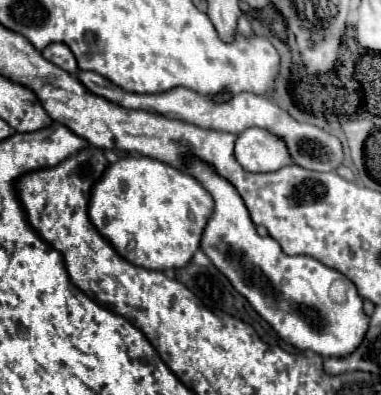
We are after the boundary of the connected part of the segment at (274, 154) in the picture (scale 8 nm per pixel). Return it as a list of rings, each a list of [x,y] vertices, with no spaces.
[[[257,127],[237,135],[235,157],[251,173],[271,173],[293,165],[291,155],[287,155],[287,143],[279,135]]]

